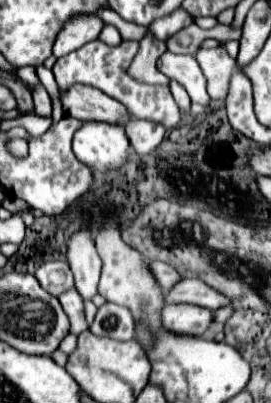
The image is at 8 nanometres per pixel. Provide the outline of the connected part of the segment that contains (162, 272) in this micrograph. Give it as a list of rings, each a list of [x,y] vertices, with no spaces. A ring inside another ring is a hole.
[[[149,262],[149,264],[151,264],[151,270],[153,270],[155,278],[159,278],[161,288],[171,290],[171,288],[181,280],[179,272],[177,272],[173,266],[169,266],[169,264],[165,264],[165,262]]]

